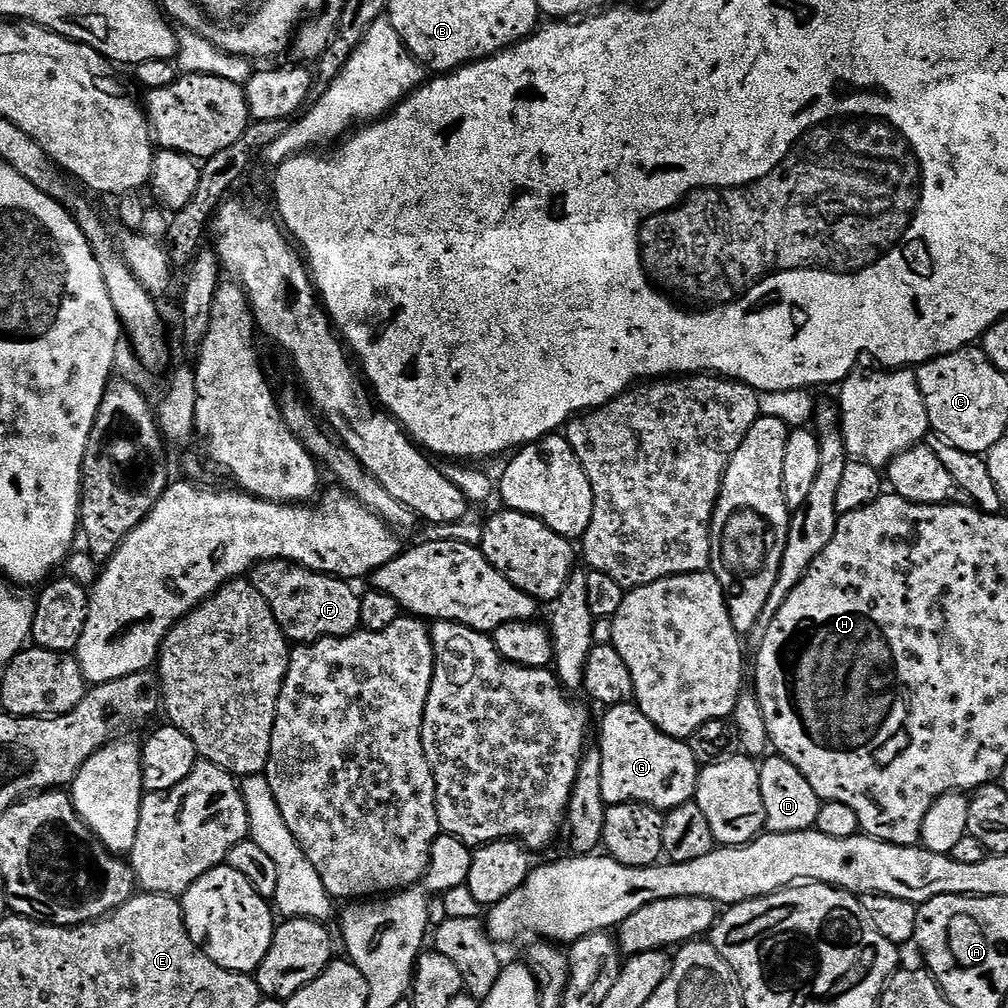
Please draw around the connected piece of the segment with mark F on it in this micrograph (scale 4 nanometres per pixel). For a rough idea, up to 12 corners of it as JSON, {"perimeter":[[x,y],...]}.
{"perimeter":[[290,560],[251,569],[285,636],[360,628],[361,593]]}

